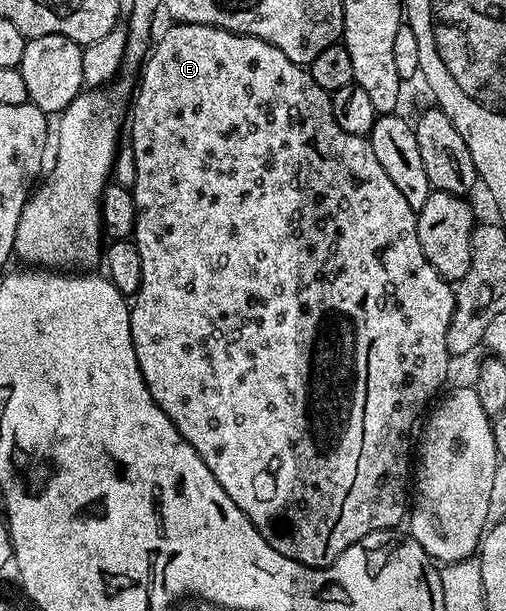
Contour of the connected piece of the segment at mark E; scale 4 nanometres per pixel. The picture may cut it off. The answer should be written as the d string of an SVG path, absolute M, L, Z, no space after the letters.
M170 23L170 28L156 37L151 51L145 57L144 65L139 73L139 83L132 97L133 104L133 172L137 177L131 183L133 201L137 207L135 218L135 230L132 239L135 241L142 262L141 286L132 297L129 309L129 321L131 322L131 338L135 358L139 362L139 370L145 379L147 390L151 390L151 398L161 407L163 414L171 418L175 430L186 440L203 458L207 470L215 474L215 482L227 490L227 498L243 510L245 517L259 530L268 544L279 554L291 558L295 562L305 564L309 568L326 568L333 564L347 546L367 538L372 532L387 532L398 527L397 524L406 519L407 509L411 504L411 469L415 464L415 429L422 419L423 413L430 407L429 399L440 390L449 376L449 363L451 357L447 350L447 326L451 322L453 313L454 285L445 280L423 258L423 246L419 246L419 234L417 233L417 212L411 206L407 206L403 194L391 183L391 178L379 166L379 158L375 158L375 150L371 150L368 139L355 134L347 134L347 130L339 130L339 122L335 122L335 114L331 114L330 93L315 86L315 78L302 65L291 62L283 50L275 50L271 42L263 42L254 36L235 34L231 30L223 30L206 24L179 24Z

